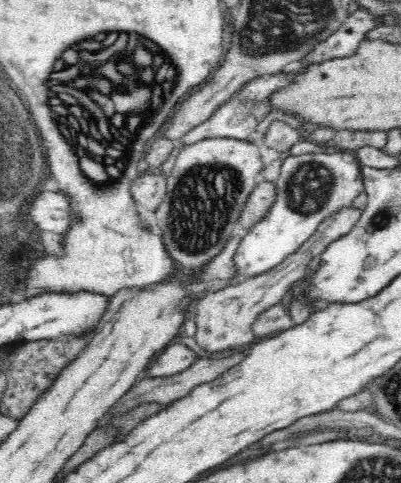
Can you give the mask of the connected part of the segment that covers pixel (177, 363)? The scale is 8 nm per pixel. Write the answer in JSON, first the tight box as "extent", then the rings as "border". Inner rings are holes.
{"extent":[139,343,197,379],"border":[[[183,343],[167,345],[149,362],[147,370],[139,374],[139,379],[141,376],[144,379],[173,376],[187,370],[197,359],[197,354]]]}

